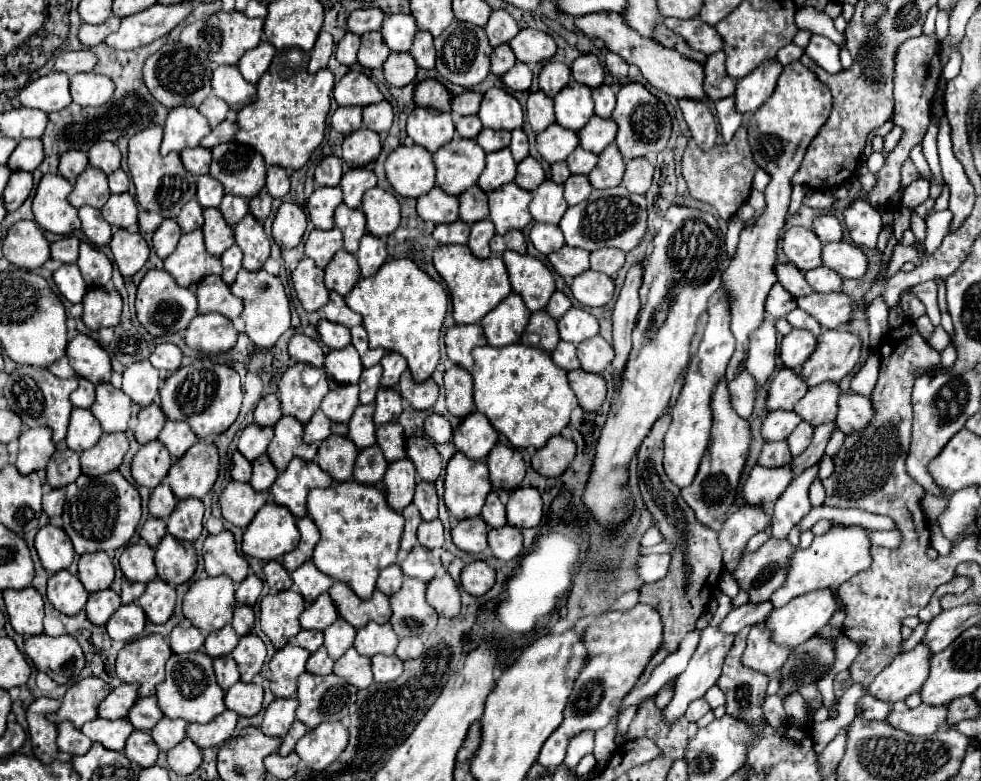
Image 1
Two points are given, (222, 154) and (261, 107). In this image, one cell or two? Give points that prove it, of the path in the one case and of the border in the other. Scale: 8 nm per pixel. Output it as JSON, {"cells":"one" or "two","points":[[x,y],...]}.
{"cells":"two","points":[[234,140],[237,140],[239,143],[251,146],[253,149],[255,149],[257,153],[260,153],[263,156],[266,166],[268,166]]}

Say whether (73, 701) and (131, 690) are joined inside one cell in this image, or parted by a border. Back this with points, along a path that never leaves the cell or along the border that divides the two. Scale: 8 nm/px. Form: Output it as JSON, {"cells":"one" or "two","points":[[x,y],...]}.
{"cells":"two","points":[[98,716],[99,703],[101,703],[101,701],[103,701],[103,699],[105,699],[107,695],[109,695],[111,689]]}

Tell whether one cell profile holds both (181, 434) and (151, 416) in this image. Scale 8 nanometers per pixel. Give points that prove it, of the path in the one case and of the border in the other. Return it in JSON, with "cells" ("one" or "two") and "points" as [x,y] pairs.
{"cells":"two","points":[[157,440],[159,433],[163,430],[163,427],[165,426],[165,423],[168,420]]}

